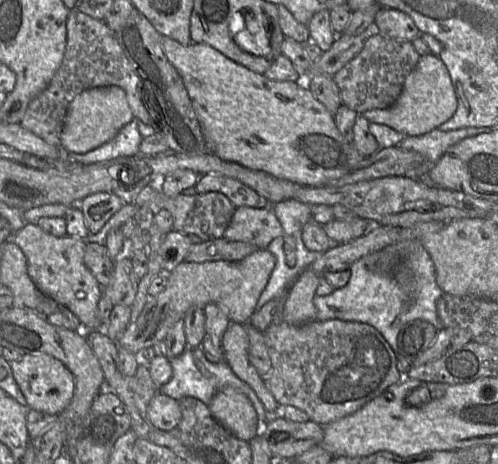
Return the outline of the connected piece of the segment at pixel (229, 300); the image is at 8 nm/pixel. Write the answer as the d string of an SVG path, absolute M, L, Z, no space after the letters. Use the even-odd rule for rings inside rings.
M260 249L238 261L206 261L177 264L166 274L165 288L156 296L149 296L141 313L135 317L116 340L119 348L131 353L163 341L168 330L191 307L217 304L231 322L247 324L256 309L256 303L267 285L275 266L275 257L266 249Z

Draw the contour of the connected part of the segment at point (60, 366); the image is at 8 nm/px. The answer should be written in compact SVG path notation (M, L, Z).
M30 353L9 363L13 377L27 401L27 410L36 410L49 415L59 414L72 401L75 378L60 360L46 353Z

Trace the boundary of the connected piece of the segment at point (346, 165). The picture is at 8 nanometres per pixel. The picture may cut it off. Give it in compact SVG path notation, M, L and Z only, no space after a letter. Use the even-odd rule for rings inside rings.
M162 36L161 44L188 93L205 140L206 151L225 161L262 171L308 187L325 186L357 167L364 158L336 126L334 115L306 86L305 81L270 80L227 58L207 44L181 43Z

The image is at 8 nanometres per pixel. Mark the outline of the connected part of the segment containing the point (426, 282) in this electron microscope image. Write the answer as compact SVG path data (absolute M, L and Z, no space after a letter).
M421 239L397 243L404 243L404 263L414 274L414 291L412 293L405 293L393 274L370 270L361 257L350 264L351 276L345 286L334 289L326 296L315 294L313 298L317 320L339 319L367 323L381 333L396 355L399 332L409 321L420 318L430 322L438 330L443 328L437 315L436 303L444 293L436 282L434 262L422 245Z

